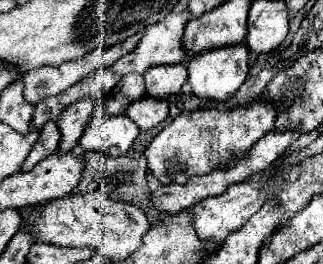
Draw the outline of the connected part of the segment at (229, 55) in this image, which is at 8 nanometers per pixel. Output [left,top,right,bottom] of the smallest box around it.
[187,42,249,102]

